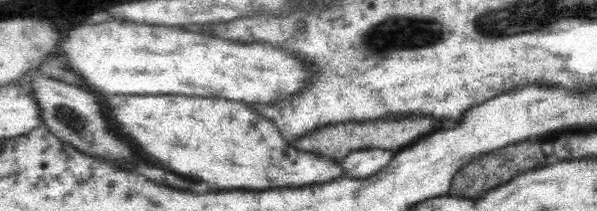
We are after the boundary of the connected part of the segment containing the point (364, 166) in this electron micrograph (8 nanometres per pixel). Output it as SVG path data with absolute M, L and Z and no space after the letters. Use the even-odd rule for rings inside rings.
M380 149L350 151L342 159L342 167L346 171L346 177L364 179L384 169L395 154L394 151L380 151Z

